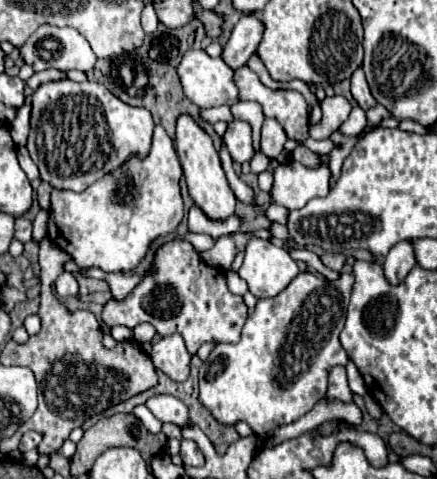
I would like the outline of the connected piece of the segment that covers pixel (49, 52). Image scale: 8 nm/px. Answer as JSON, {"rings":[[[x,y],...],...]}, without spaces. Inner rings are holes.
{"rings":[[[44,24],[42,28],[38,28],[30,40],[26,40],[26,44],[20,50],[20,56],[26,64],[30,64],[34,70],[46,70],[46,68],[56,68],[56,70],[92,70],[96,56],[88,44],[88,40],[76,32],[74,28],[58,28],[58,26],[50,26]]]}

